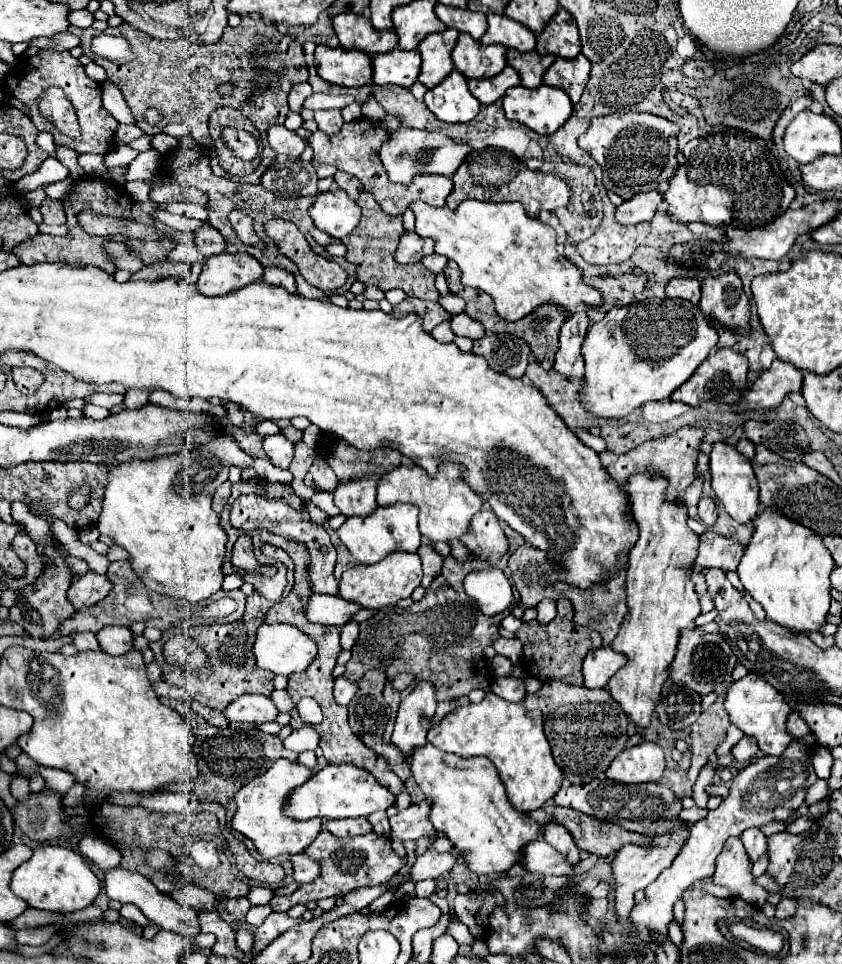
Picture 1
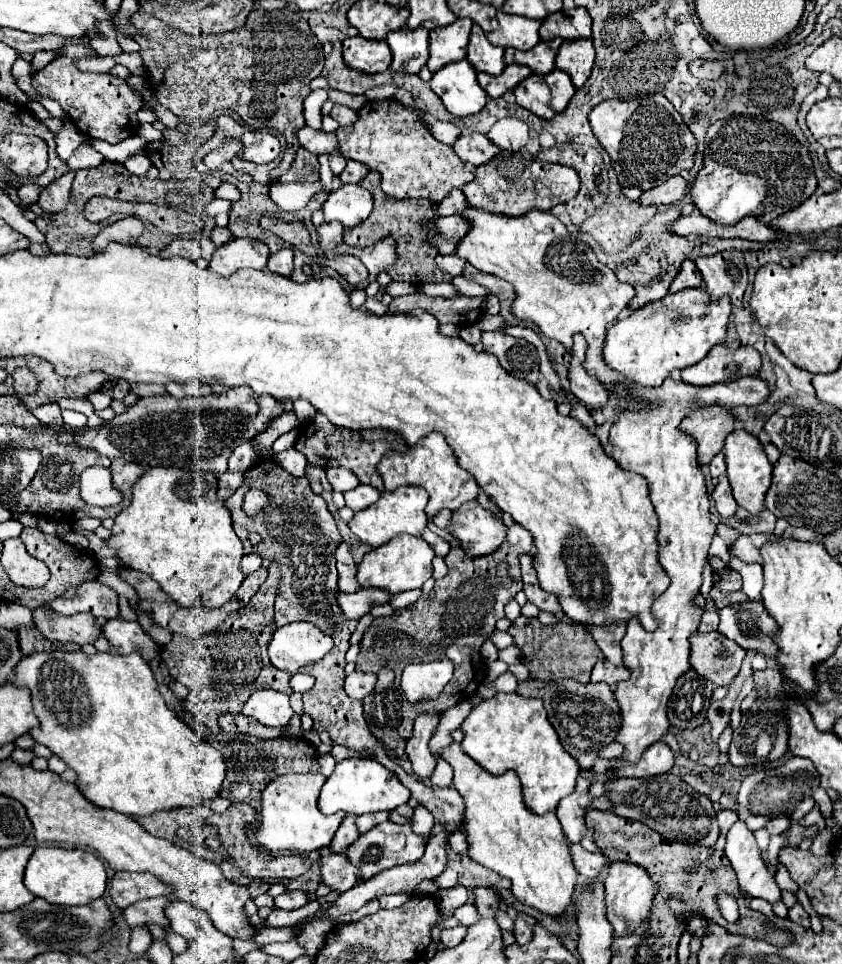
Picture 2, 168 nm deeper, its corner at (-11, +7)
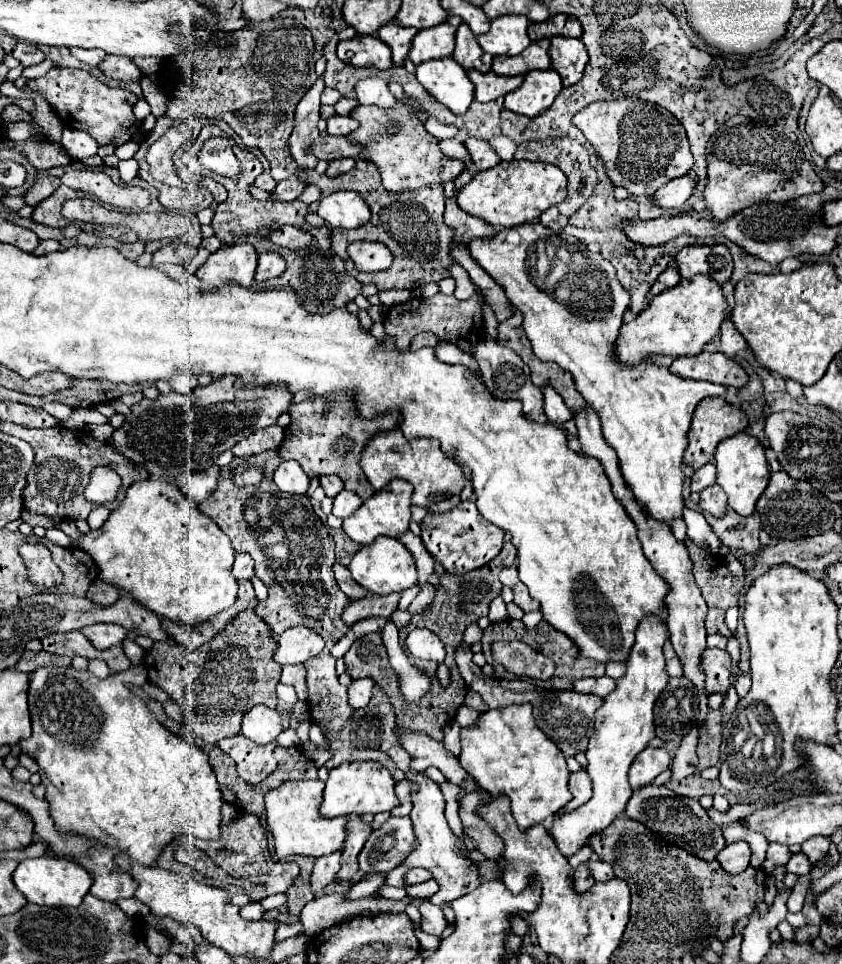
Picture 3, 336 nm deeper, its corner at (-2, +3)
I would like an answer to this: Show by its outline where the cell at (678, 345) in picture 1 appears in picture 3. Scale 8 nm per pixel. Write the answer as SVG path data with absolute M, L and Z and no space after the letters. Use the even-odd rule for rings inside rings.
M706 276L682 280L678 286L668 288L650 300L650 306L638 314L630 324L624 324L616 342L616 354L626 366L638 364L652 356L696 356L704 344L712 342L720 324L726 320L726 298L722 286Z

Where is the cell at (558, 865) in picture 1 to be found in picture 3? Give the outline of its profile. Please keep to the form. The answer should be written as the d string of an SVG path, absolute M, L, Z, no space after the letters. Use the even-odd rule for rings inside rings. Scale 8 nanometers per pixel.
M592 858L588 862L588 866L590 866L590 872L592 872L592 876L594 876L596 882L608 882L608 880L614 878L612 866L606 864L606 862L602 862L602 860L598 860L598 858Z

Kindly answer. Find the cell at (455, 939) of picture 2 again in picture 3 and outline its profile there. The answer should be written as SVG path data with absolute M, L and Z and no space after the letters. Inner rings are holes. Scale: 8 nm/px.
M424 900L424 902L418 904L418 910L420 910L420 914L422 914L422 930L424 930L426 934L440 936L440 934L444 932L444 928L448 926L442 908L434 906L430 900Z

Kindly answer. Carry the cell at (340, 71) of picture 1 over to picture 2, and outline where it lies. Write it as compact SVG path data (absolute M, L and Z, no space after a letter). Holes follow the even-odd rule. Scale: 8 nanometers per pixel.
M363 36L345 38L343 60L353 70L365 74L379 74L385 72L391 64L391 50L387 50L387 42L383 40L367 40Z

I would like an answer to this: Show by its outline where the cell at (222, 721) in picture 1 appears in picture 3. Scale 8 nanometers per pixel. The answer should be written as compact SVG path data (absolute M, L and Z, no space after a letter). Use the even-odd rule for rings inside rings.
M236 734L234 738L224 738L218 742L218 748L236 762L238 774L254 786L260 784L276 768L276 760L272 756L276 744L258 746L246 736Z

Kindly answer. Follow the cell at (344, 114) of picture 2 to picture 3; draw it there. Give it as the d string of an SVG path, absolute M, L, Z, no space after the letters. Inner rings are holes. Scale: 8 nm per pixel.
M332 116L328 118L328 134L336 134L336 136L348 136L350 132L354 132L358 128L358 122L350 116Z

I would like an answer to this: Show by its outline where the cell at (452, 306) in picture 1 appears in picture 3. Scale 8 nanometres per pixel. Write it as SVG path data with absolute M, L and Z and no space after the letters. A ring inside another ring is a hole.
M546 388L542 392L544 392L544 414L548 416L548 420L552 420L554 424L564 424L566 420L572 420L568 406L562 402L562 396L558 396L550 388Z

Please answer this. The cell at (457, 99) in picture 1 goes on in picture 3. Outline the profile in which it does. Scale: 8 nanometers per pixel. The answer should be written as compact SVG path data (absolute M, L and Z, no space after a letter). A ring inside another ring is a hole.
M436 58L416 68L418 82L454 114L464 114L474 100L474 86L466 70L452 58Z

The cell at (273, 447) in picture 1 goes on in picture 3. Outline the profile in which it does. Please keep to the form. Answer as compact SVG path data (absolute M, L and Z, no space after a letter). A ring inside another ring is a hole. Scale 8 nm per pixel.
M294 460L282 462L278 466L278 470L274 472L274 482L282 492L288 492L288 494L306 494L310 486L310 478Z

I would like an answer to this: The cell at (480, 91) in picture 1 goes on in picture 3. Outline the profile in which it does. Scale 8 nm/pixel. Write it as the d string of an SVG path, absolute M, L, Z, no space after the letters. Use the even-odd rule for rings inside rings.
M468 70L468 78L474 82L478 102L490 102L506 96L508 92L516 90L524 80L524 76L498 76L494 72L480 74L478 70Z

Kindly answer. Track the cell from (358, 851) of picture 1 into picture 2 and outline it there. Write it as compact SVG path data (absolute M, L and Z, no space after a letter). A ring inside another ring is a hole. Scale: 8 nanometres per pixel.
M383 822L379 826L375 826L373 830L361 834L351 846L347 846L345 850L345 856L349 858L349 862L353 866L359 868L361 872L361 880L369 880L371 876L387 870L387 868L393 868L393 866L399 866L399 864L407 864L407 862L415 862L423 856L425 852L425 838L417 836L411 832L411 826L409 824L393 824L393 822Z

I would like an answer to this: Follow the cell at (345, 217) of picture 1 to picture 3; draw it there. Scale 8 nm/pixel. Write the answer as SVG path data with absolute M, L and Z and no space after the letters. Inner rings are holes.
M344 190L322 198L318 216L326 220L330 228L360 228L370 220L370 208L358 192Z

